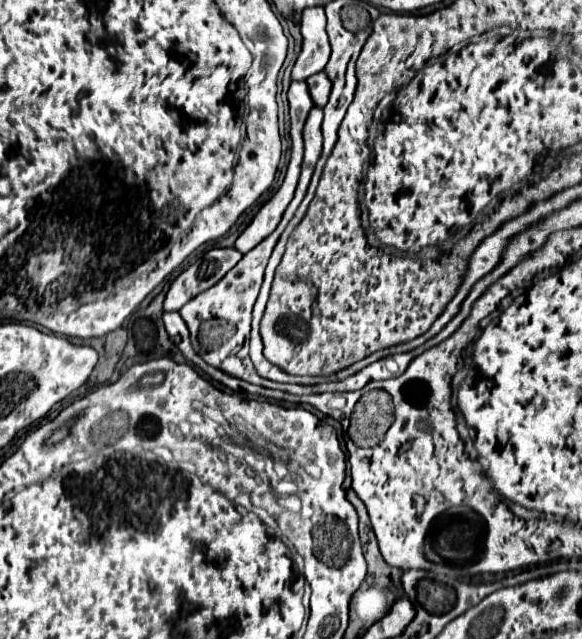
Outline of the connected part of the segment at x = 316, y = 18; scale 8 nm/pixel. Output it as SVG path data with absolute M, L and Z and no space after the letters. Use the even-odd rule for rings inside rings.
M308 7L302 13L302 51L292 67L292 79L294 81L306 81L310 75L320 73L328 59L330 59L330 41L328 41L328 33L326 33L326 15L324 15L324 7Z

